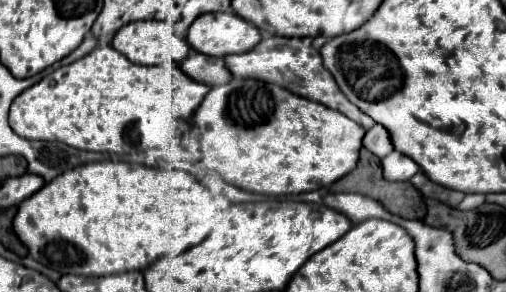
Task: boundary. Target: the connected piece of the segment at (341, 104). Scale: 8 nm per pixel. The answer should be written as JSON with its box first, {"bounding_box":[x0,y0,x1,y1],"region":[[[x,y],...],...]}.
{"bounding_box":[223,37,375,129],"region":[[[269,37],[261,43],[257,43],[251,51],[247,53],[239,53],[239,55],[225,55],[223,61],[227,65],[227,69],[231,71],[233,77],[251,77],[251,79],[259,79],[259,81],[267,81],[273,85],[279,85],[287,91],[291,91],[293,95],[305,97],[309,101],[317,101],[329,109],[337,109],[343,115],[347,115],[349,119],[353,119],[355,123],[359,123],[363,129],[371,129],[375,125],[375,121],[365,115],[361,109],[357,109],[337,87],[335,79],[327,73],[327,69],[323,67],[321,55],[317,49],[313,49],[311,45],[311,37],[301,37],[301,39],[287,39],[287,37]]]}

